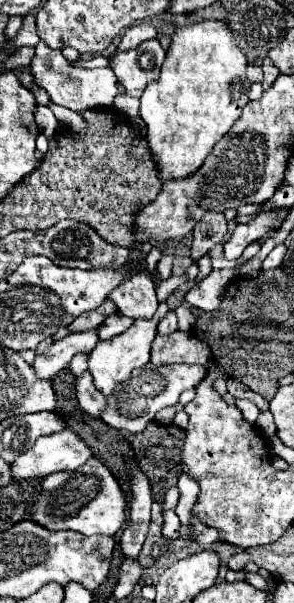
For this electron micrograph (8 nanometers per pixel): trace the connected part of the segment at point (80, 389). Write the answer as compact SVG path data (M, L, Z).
M88 370L76 378L74 388L76 388L76 398L78 398L80 408L84 412L88 412L90 416L100 416L100 412L106 406L106 398L104 398L104 394L100 394L100 390L96 390Z

